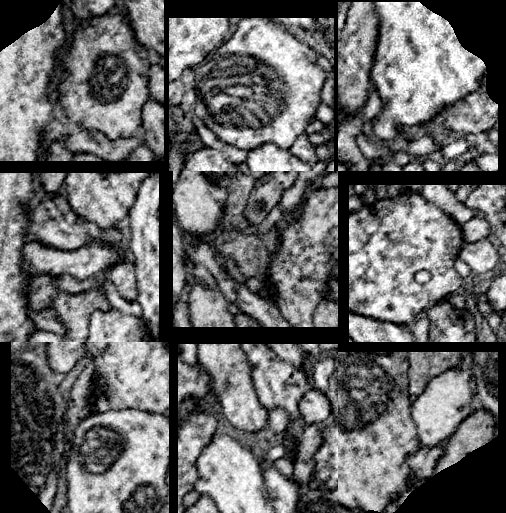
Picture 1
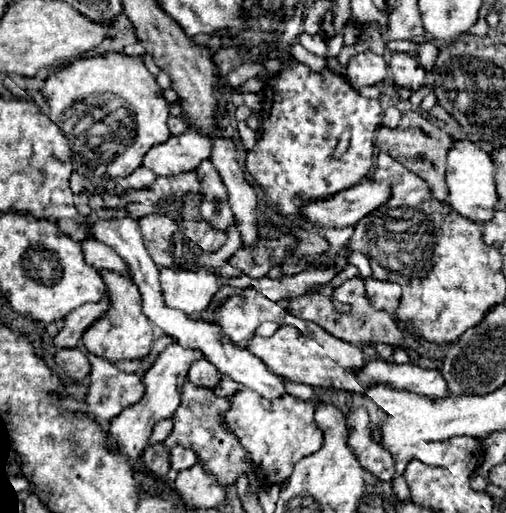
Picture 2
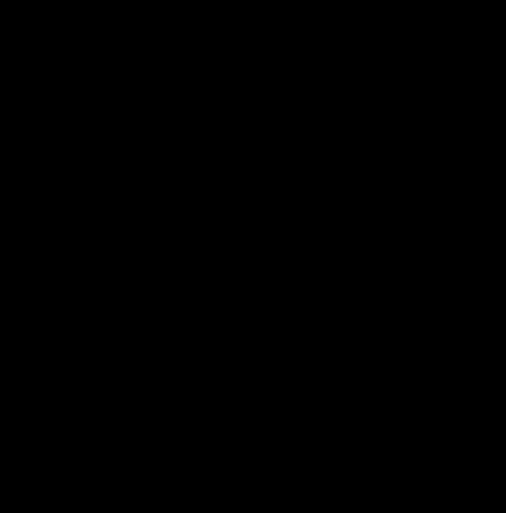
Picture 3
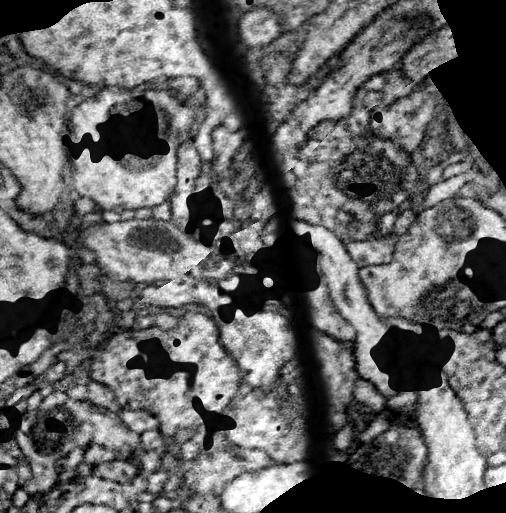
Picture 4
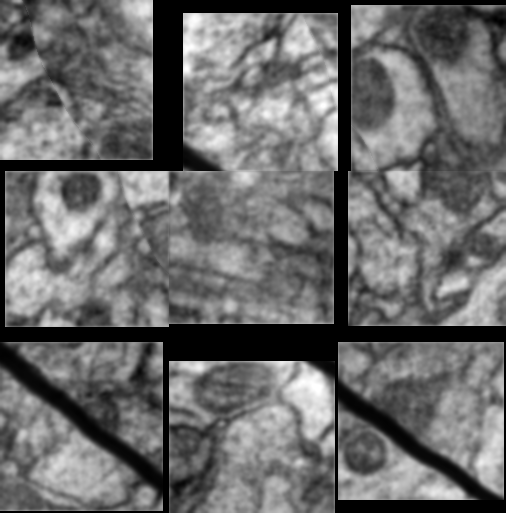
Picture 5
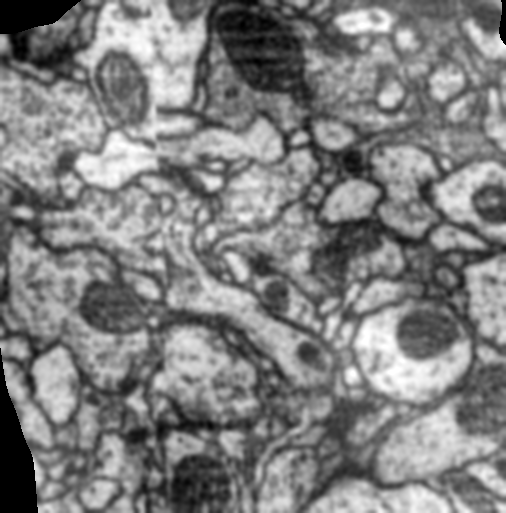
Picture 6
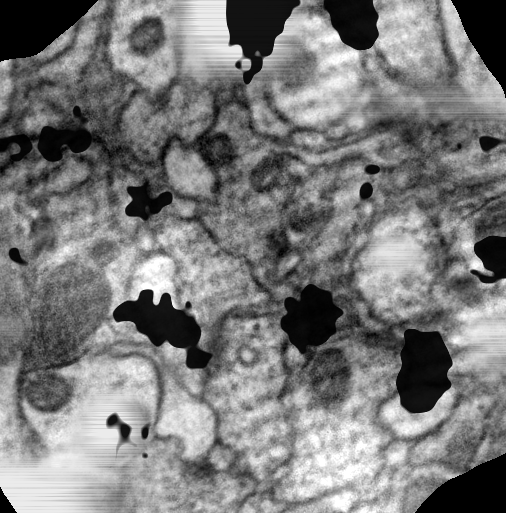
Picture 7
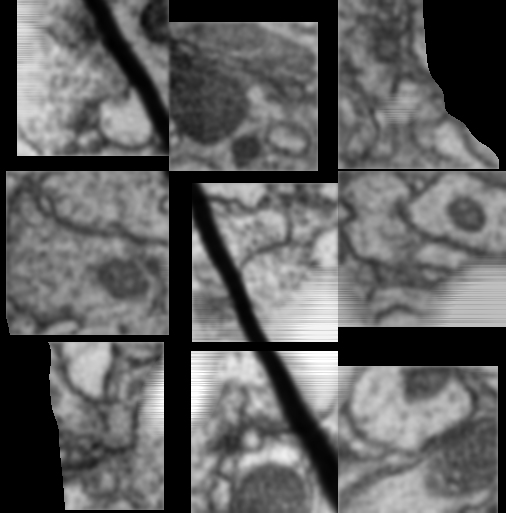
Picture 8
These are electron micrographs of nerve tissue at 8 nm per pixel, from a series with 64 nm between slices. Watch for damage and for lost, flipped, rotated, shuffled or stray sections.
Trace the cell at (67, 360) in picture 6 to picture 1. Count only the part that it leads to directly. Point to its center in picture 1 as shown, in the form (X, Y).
(443, 405)

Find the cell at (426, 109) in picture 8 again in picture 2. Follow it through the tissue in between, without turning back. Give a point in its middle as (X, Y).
(80, 318)

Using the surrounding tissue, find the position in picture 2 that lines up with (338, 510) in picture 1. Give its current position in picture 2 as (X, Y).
(487, 333)

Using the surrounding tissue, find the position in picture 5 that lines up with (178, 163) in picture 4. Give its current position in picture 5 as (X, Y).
(168, 317)

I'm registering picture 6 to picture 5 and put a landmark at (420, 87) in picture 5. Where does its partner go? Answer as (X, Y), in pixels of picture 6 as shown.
(437, 387)

